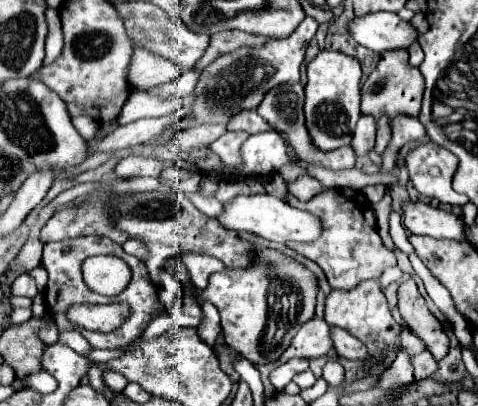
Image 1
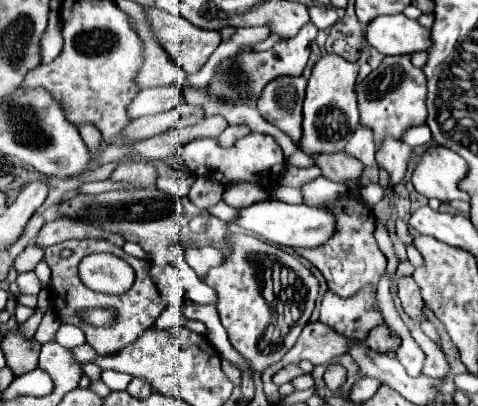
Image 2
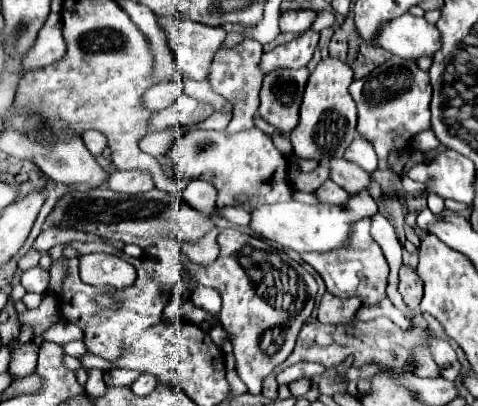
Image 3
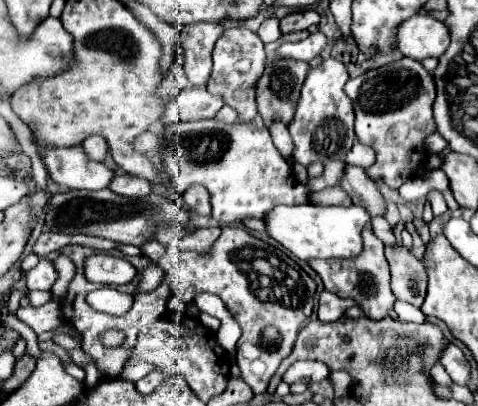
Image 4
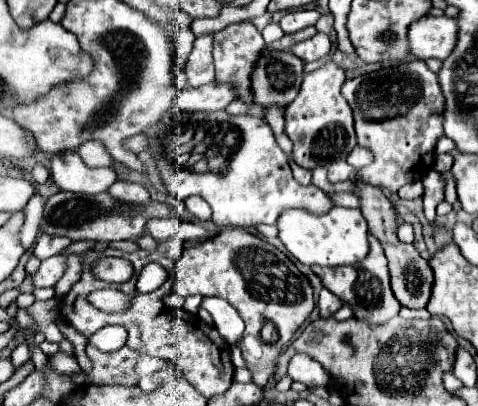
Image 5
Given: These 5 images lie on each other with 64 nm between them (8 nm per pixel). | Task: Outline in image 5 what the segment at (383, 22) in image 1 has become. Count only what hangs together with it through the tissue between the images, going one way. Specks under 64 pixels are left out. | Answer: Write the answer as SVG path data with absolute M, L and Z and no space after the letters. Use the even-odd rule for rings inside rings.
M422 16L408 26L408 46L418 60L444 60L456 46L456 20L446 16Z

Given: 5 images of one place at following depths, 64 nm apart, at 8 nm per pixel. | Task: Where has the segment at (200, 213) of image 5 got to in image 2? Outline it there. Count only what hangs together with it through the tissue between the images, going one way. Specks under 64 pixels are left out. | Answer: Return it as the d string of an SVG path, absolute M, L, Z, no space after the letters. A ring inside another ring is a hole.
M198 178L198 180L194 182L194 186L192 186L188 198L190 198L196 206L200 206L200 208L206 210L206 208L210 208L210 206L214 206L214 204L220 202L222 190L224 190L224 186L218 184L216 180Z

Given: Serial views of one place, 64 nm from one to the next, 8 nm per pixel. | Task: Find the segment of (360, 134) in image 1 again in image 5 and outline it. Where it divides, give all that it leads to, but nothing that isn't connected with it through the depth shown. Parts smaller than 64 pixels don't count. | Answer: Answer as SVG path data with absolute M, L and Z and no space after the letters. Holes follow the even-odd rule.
M356 146L356 148L348 154L348 164L352 164L354 168L364 168L364 166L368 166L372 160L374 160L374 156L372 156L372 152L370 152L368 148Z

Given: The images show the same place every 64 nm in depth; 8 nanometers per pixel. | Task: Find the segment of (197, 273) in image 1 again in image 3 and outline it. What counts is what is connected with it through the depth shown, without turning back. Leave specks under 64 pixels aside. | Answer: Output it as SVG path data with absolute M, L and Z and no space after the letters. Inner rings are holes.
M214 228L208 236L204 236L204 240L198 240L196 244L182 244L182 248L184 248L184 252L192 264L208 266L218 258L218 254L220 254L220 246L216 242L218 232L220 230Z

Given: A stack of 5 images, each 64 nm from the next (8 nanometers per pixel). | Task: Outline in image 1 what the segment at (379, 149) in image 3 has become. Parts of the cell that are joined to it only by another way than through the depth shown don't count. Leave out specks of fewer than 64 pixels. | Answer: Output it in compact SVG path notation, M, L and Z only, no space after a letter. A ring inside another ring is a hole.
M404 48L386 50L380 54L376 72L372 72L362 86L362 112L372 114L376 120L382 114L392 118L398 112L418 116L420 104L422 104L422 94L424 94L424 78L420 76L418 68L412 68L408 64L408 52Z

